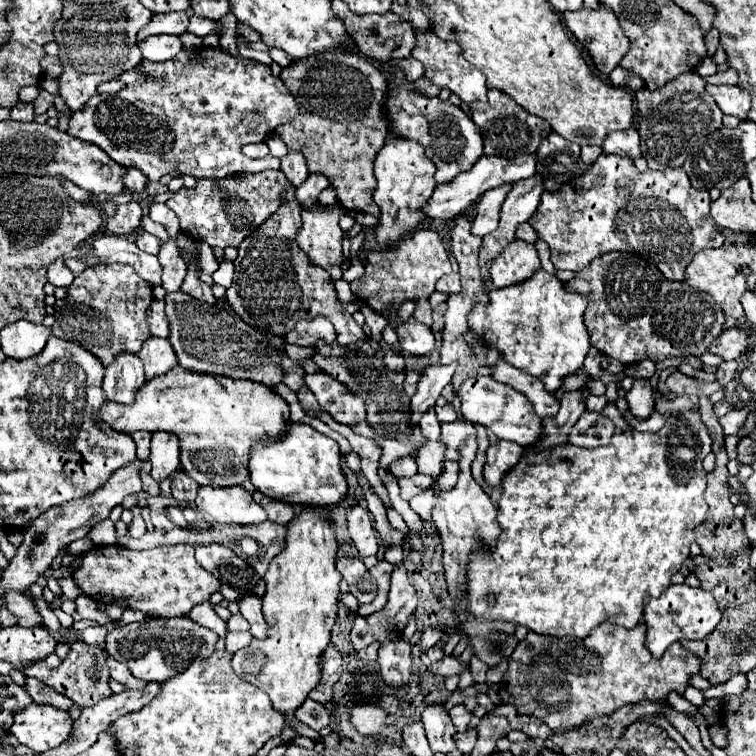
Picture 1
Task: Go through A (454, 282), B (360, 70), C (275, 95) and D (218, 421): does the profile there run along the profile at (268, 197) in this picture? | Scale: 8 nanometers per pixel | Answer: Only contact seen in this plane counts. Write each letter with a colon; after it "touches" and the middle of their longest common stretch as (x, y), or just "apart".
A: apart
B: touches (303, 158)
C: touches (240, 172)
D: apart

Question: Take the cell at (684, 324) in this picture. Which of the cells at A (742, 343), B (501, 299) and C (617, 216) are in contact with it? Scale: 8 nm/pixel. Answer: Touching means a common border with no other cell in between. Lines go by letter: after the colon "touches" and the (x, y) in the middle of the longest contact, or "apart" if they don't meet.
A: touches (714, 340)
B: touches (584, 310)
C: touches (636, 255)

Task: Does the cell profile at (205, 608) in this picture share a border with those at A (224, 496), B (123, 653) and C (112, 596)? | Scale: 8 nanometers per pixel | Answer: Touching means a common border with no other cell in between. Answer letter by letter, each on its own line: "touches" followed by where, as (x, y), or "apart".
A: apart
B: touches (203, 626)
C: touches (196, 605)

